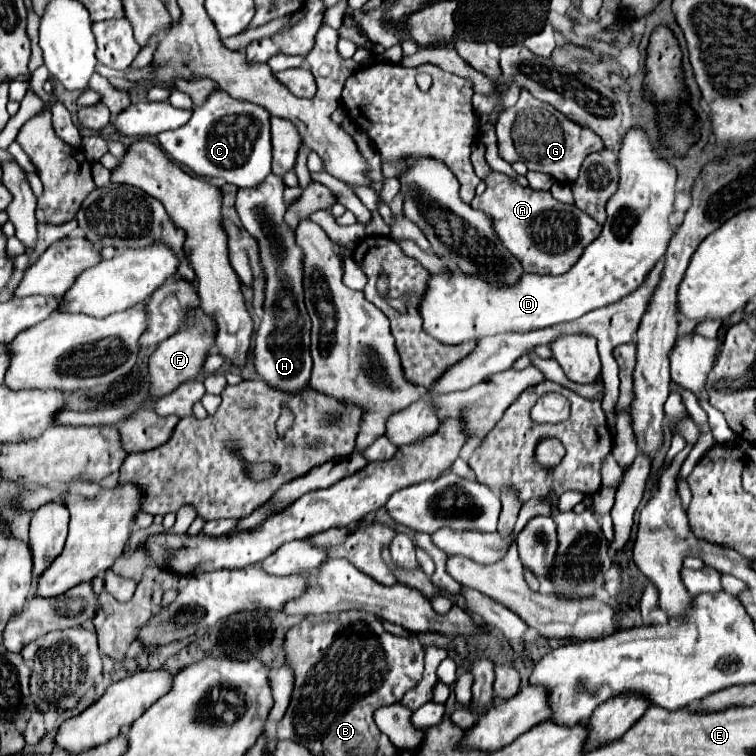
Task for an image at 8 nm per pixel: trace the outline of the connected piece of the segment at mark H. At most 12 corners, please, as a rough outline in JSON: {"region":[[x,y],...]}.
{"region":[[283,181],[239,189],[235,209],[265,275],[253,365],[285,393],[311,375],[301,247]]}

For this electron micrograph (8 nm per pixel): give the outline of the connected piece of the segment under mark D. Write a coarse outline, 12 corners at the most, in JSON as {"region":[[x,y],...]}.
{"region":[[639,129],[601,235],[565,275],[429,273],[443,345],[573,321],[633,293],[673,235],[677,171]]}

